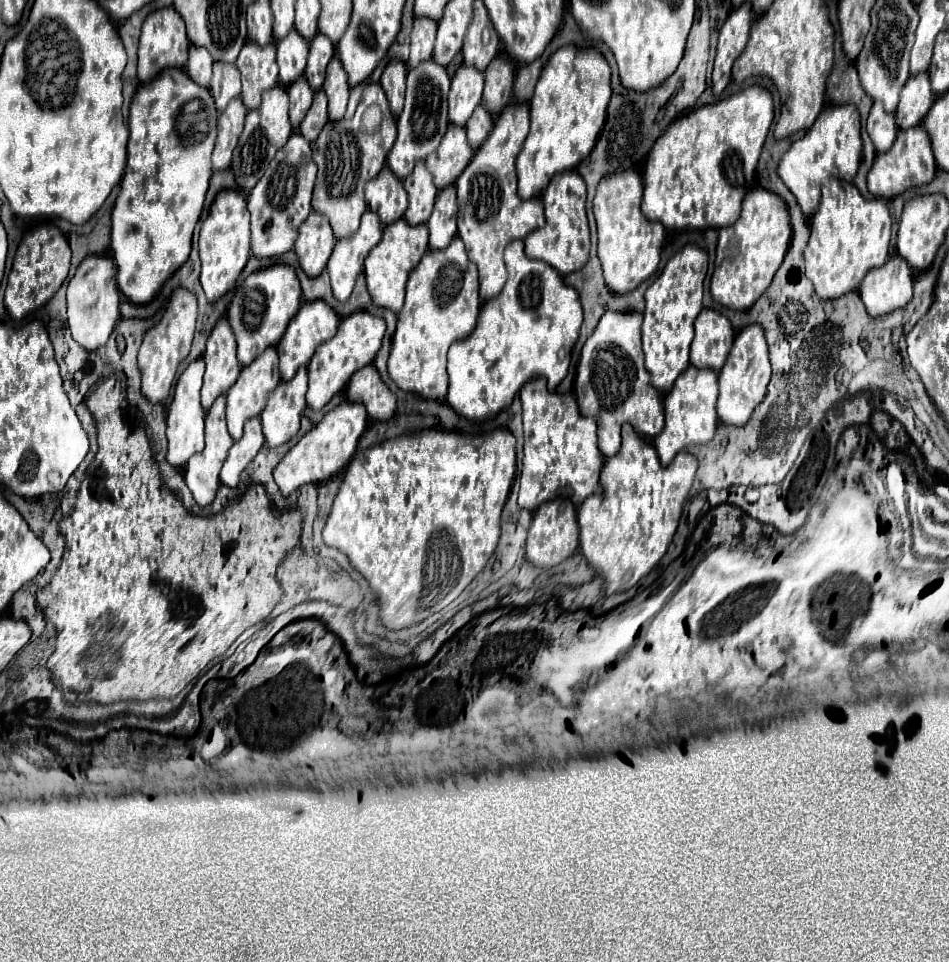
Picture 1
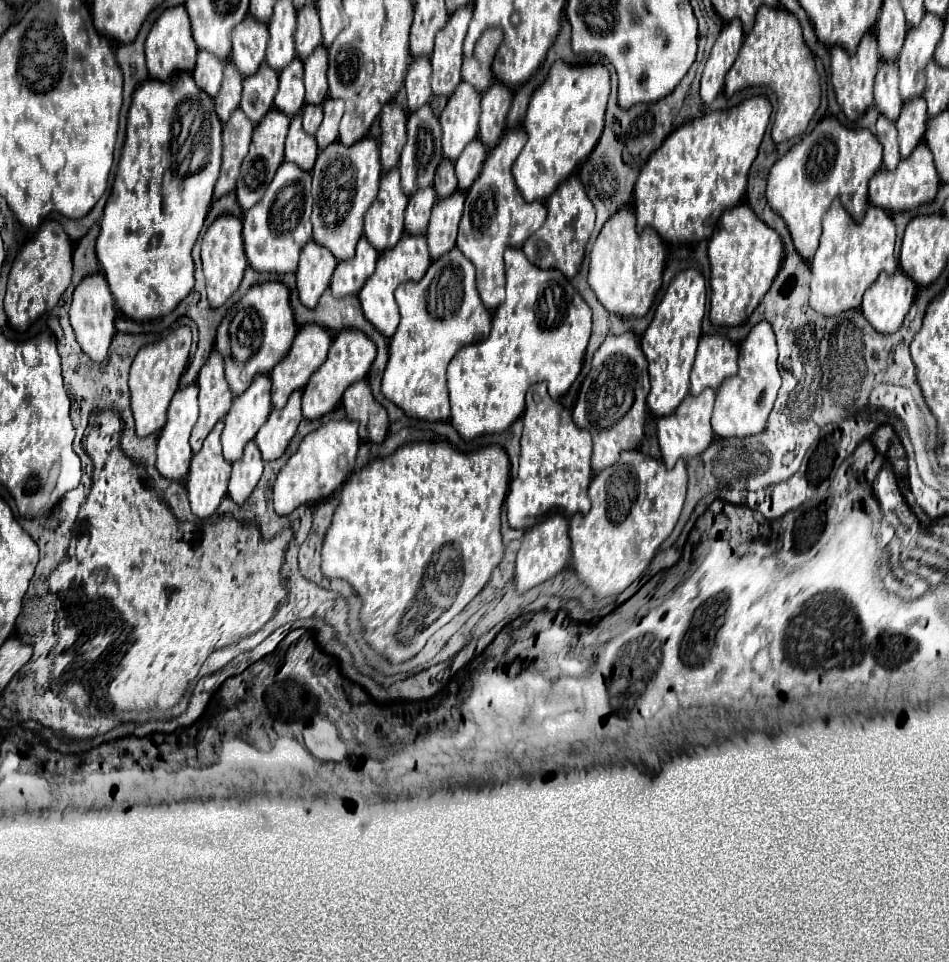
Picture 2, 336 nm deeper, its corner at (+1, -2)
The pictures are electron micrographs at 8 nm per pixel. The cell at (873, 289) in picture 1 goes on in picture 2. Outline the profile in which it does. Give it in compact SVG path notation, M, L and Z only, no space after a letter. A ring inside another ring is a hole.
M897 271L893 275L881 273L877 277L877 281L867 287L867 291L863 295L863 303L861 303L861 313L879 333L895 333L901 327L903 317L907 315L907 311L915 299L915 293L917 293L917 285L903 271Z

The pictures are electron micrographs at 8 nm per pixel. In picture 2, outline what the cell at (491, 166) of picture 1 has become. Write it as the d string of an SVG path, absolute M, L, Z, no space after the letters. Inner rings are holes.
M509 129L505 137L491 149L489 157L483 163L483 169L475 183L467 189L467 201L463 219L459 223L457 247L477 269L477 289L481 301L489 311L495 311L501 301L505 301L505 269L503 269L503 251L507 247L521 247L543 223L547 209L543 203L527 203L515 187L511 167L525 147L525 131Z

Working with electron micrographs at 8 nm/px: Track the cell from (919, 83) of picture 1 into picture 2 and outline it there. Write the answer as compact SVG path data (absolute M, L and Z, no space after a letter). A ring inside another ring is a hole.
M911 97L909 101L903 103L901 115L895 121L897 131L899 131L899 149L901 149L903 159L909 157L909 153L923 141L927 119L929 115L927 115L923 97Z

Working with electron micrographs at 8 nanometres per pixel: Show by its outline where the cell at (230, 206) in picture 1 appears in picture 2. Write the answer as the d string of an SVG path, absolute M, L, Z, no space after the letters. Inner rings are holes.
M221 215L217 217L209 229L203 235L201 241L201 261L203 261L203 273L207 279L207 295L211 307L221 307L239 287L245 267L247 267L247 257L245 257L245 247L243 247L243 233L241 233L241 219L233 215Z

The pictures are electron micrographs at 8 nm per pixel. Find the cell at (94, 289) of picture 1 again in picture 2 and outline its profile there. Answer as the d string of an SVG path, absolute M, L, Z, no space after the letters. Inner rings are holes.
M93 273L93 277L85 277L81 285L77 285L73 293L73 303L71 303L71 327L75 331L77 343L81 345L83 353L89 355L93 361L103 361L107 357L111 337L115 335L115 319L117 319L117 309L113 295L109 293L109 285L101 273Z

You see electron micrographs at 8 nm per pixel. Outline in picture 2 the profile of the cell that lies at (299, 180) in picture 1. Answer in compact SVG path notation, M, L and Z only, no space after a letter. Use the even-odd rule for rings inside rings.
M283 161L263 199L243 215L243 241L249 265L259 273L295 273L301 247L311 239L311 173Z

